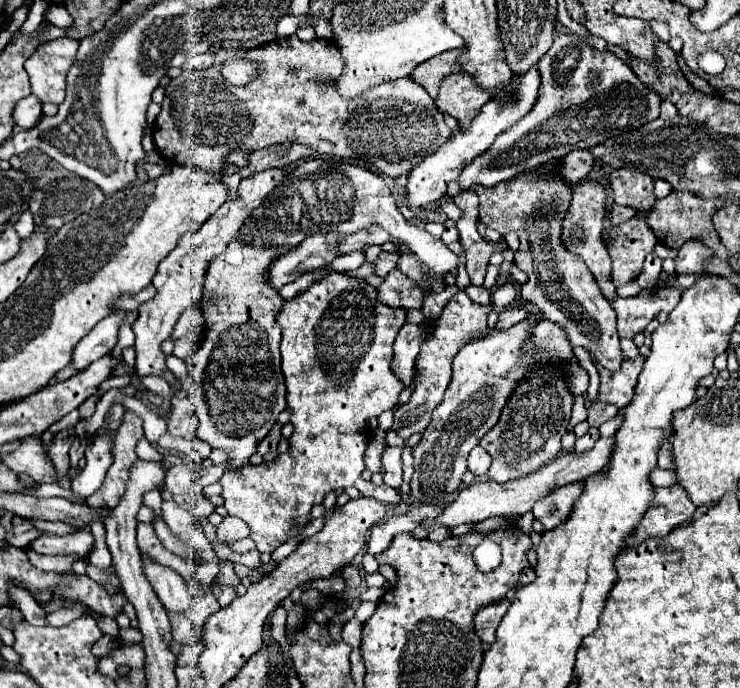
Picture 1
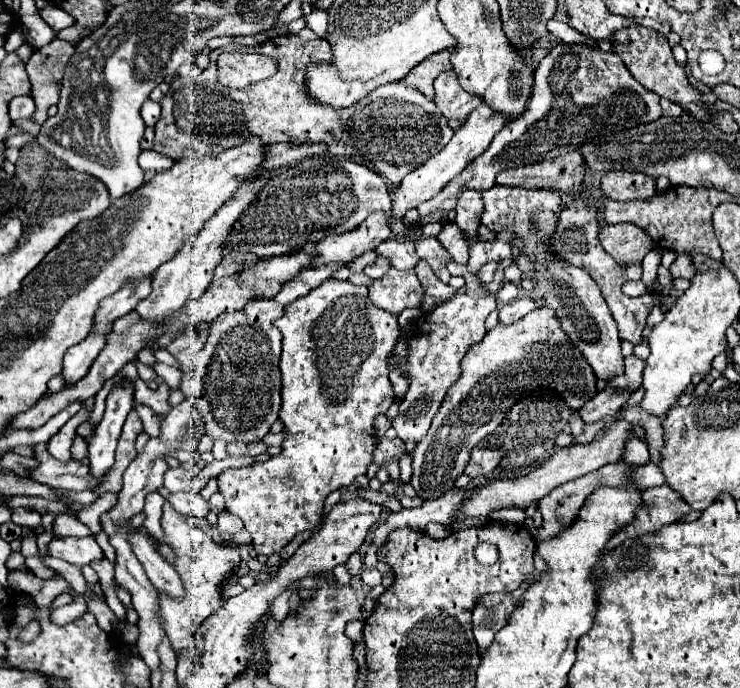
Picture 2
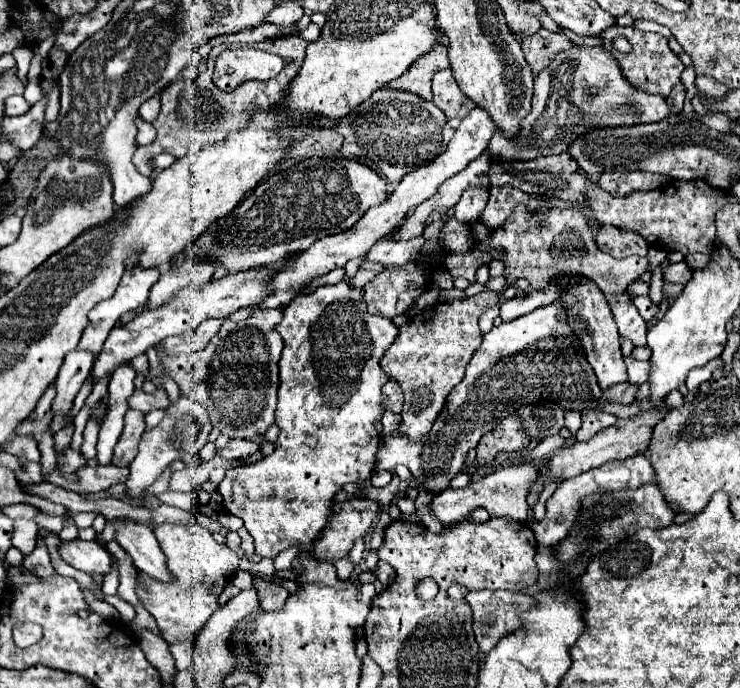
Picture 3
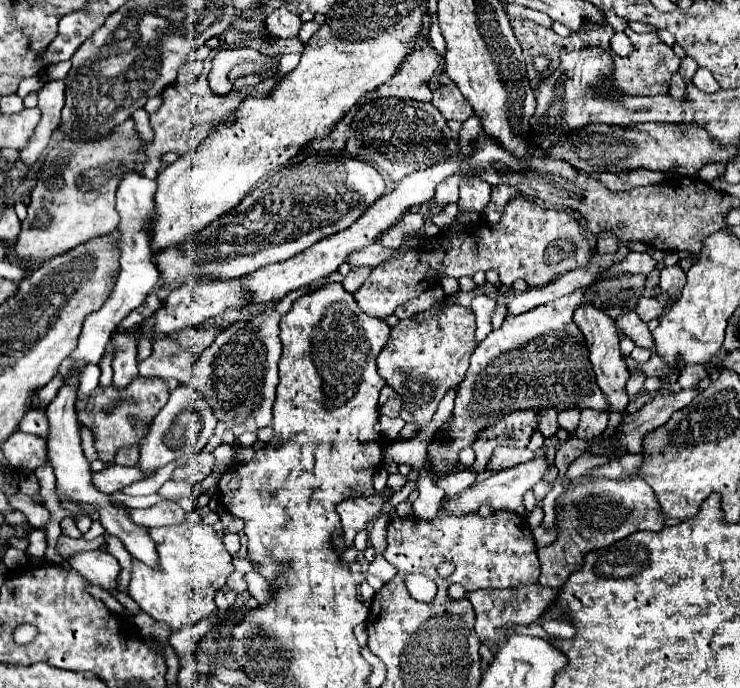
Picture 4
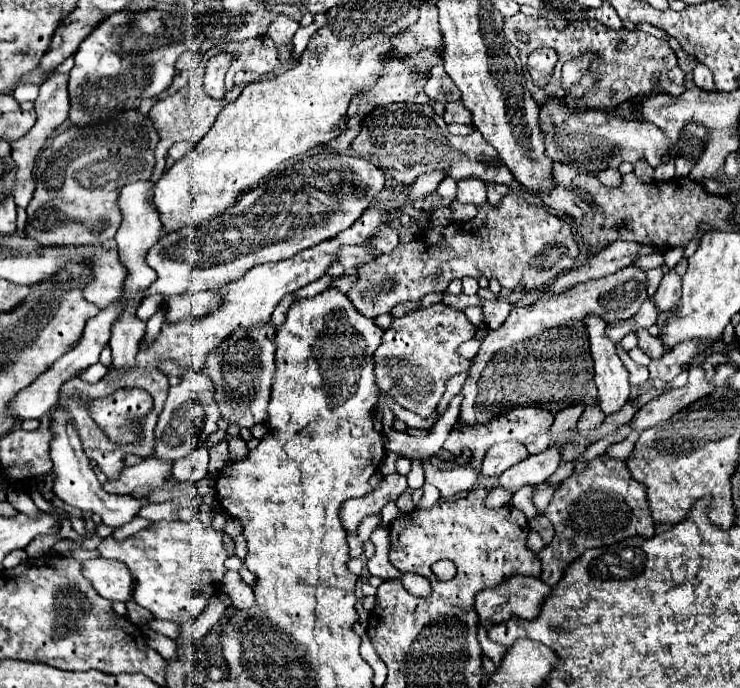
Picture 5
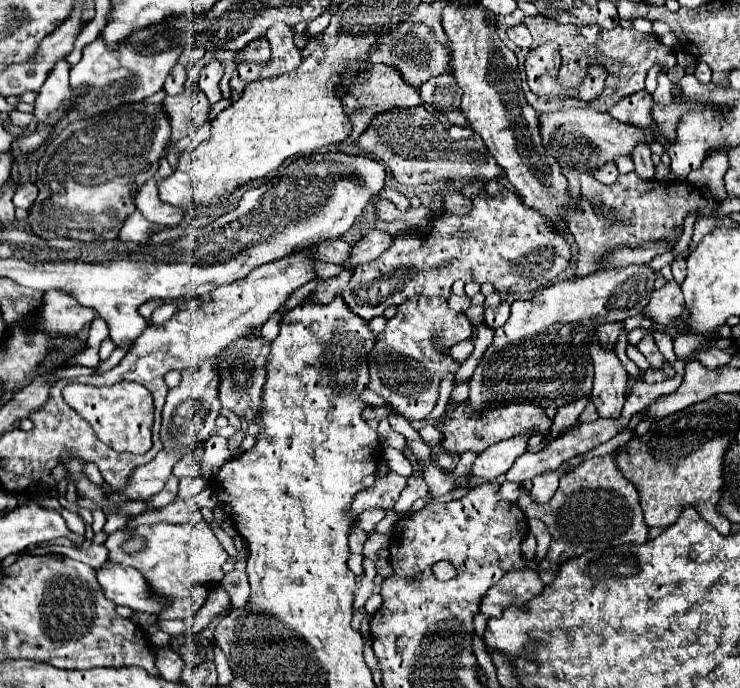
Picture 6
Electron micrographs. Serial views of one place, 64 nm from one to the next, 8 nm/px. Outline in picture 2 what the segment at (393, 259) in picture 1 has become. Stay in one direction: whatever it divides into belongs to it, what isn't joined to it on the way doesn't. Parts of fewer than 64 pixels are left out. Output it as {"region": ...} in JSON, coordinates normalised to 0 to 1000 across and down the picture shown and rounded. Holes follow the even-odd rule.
{"region":[[[511,372],[503,387],[492,390],[492,398],[500,401],[500,404],[516,404],[524,392],[527,392],[527,378],[519,375],[519,372]]]}

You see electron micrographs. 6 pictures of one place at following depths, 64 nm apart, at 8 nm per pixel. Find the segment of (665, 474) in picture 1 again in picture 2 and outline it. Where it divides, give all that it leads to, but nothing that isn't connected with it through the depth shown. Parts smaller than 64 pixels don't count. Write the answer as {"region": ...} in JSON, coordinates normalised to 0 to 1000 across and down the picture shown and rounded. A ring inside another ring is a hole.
{"region":[[[876,674],[873,680],[865,680],[859,686],[859,703],[865,703],[868,709],[881,709],[881,706],[897,706],[900,695],[892,686],[892,680],[886,674]]]}

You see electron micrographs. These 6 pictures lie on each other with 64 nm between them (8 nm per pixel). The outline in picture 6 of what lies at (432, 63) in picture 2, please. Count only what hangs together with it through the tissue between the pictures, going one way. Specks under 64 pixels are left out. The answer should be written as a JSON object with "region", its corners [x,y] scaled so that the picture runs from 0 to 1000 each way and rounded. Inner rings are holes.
{"region":[[[505,93],[505,96],[497,96],[497,102],[486,105],[486,108],[476,108],[476,105],[468,105],[468,113],[465,113],[465,128],[468,134],[459,134],[459,142],[465,148],[465,160],[470,163],[470,169],[477,182],[477,190],[468,201],[468,206],[462,206],[459,212],[470,212],[470,209],[478,209],[484,199],[495,189],[497,180],[500,180],[500,172],[511,163],[519,163],[519,160],[530,160],[535,154],[568,154],[573,151],[570,140],[568,140],[568,128],[565,125],[557,125],[551,122],[543,108],[527,96],[527,93]]]}

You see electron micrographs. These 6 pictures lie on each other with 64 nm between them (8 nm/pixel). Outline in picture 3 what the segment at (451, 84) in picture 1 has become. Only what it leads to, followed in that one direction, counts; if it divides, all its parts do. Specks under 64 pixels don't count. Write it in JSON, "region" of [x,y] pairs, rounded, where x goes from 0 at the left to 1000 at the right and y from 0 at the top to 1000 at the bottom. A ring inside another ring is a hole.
{"region":[[[595,102],[584,113],[584,134],[586,134],[586,151],[603,166],[603,172],[627,172],[632,160],[638,160],[643,151],[638,142],[632,142],[616,122],[611,102]]]}

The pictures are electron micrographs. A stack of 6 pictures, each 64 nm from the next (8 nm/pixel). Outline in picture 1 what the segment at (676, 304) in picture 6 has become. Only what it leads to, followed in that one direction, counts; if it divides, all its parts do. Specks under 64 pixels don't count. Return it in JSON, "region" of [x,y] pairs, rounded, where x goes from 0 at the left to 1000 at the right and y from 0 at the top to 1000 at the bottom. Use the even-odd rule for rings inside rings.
{"region":[[[935,346],[930,349],[922,360],[914,381],[914,395],[916,398],[949,398],[951,395],[951,381],[965,375],[965,366],[949,355],[946,349]]]}

